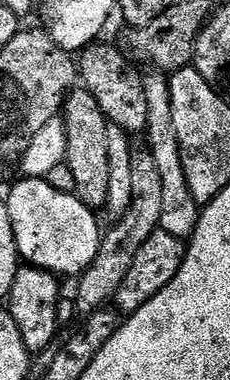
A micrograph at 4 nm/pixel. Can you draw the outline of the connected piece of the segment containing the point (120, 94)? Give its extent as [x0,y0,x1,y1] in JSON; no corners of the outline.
[79,43,149,135]

